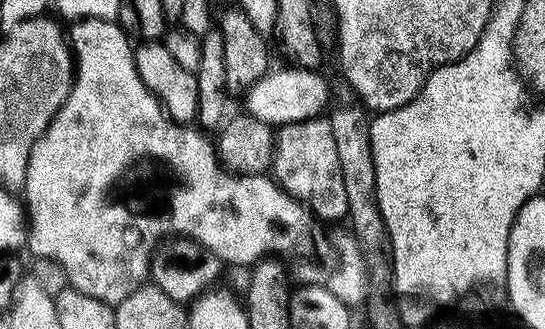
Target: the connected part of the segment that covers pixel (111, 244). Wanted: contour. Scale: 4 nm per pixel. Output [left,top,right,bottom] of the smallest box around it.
[22,19,318,304]

